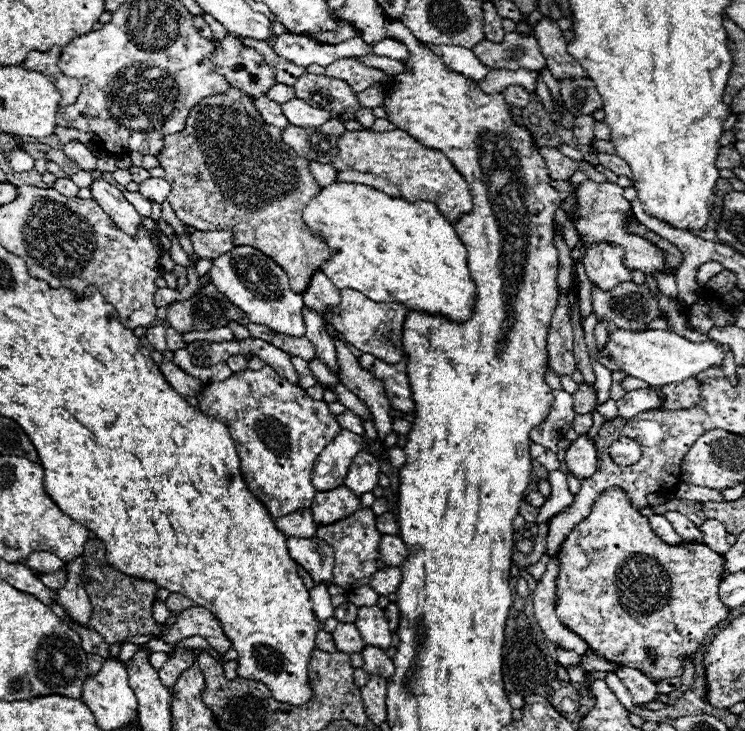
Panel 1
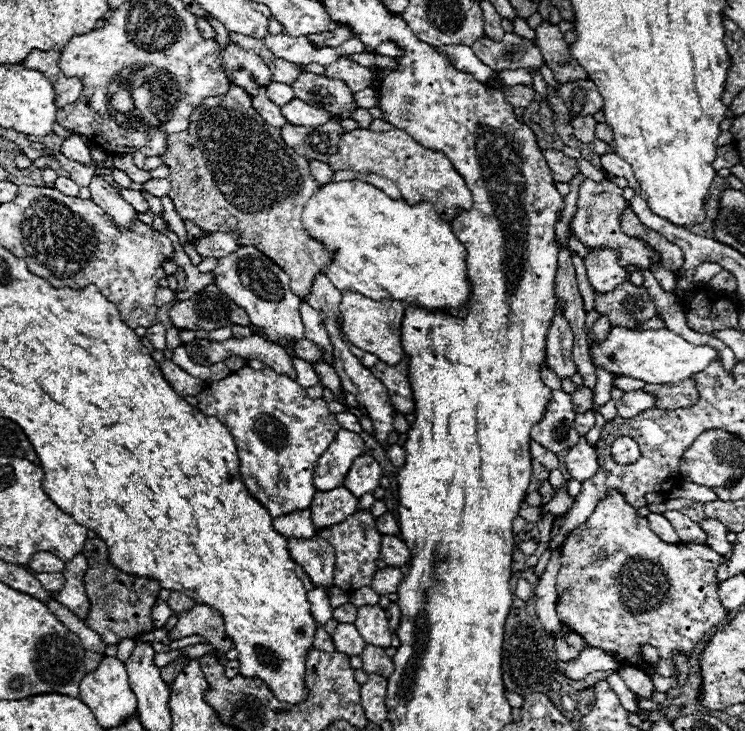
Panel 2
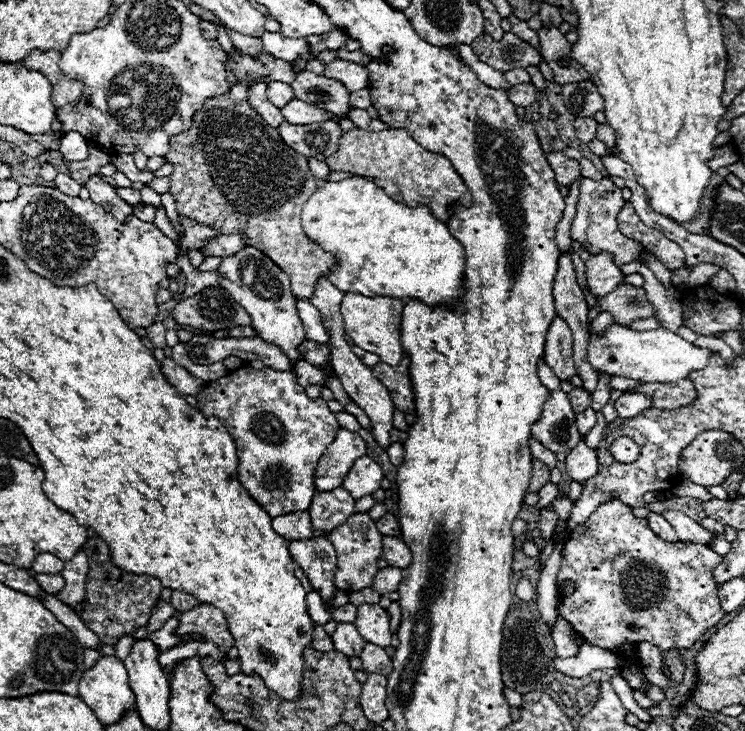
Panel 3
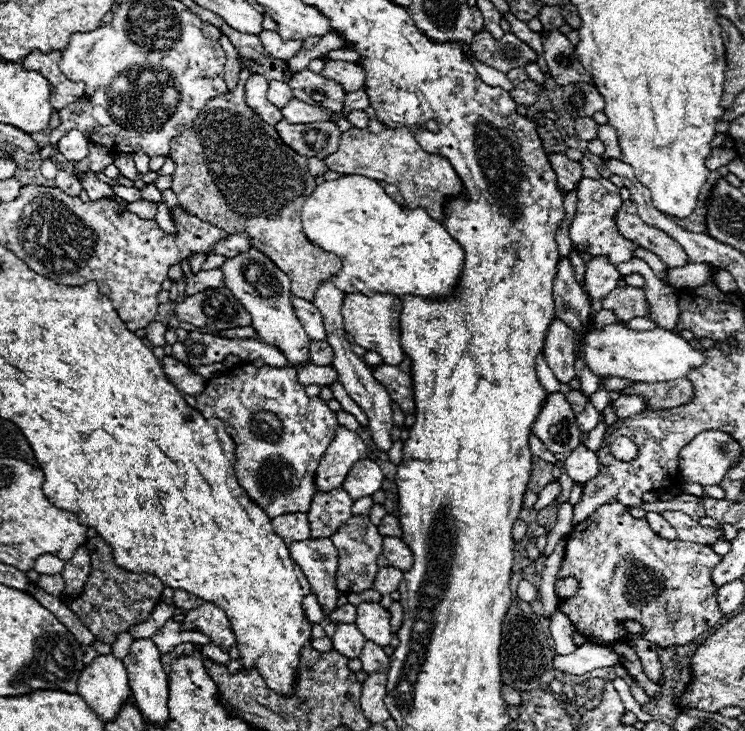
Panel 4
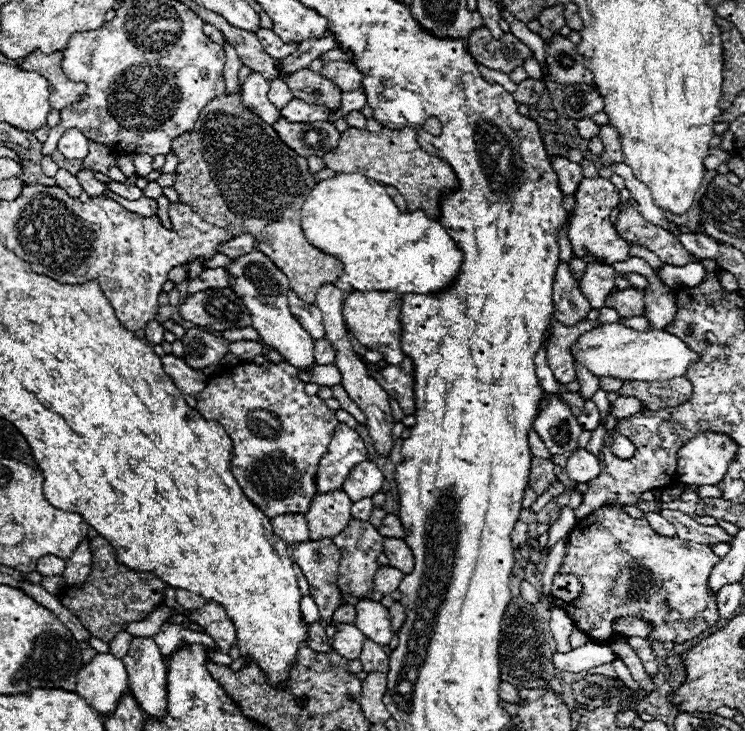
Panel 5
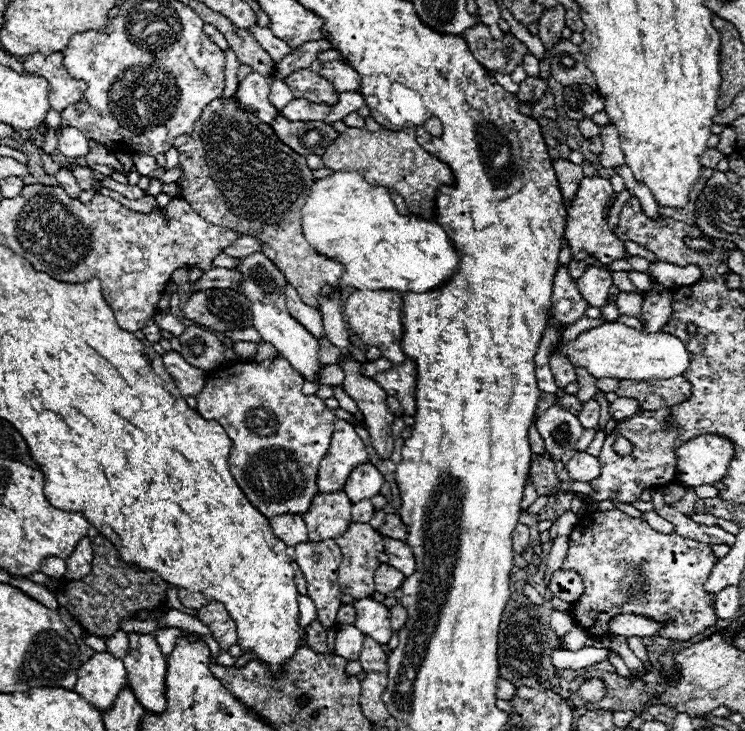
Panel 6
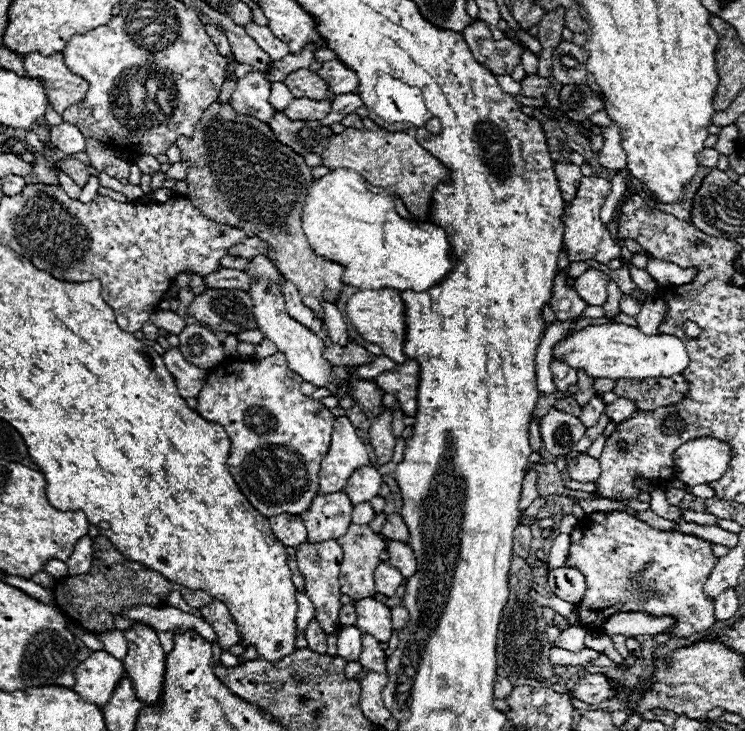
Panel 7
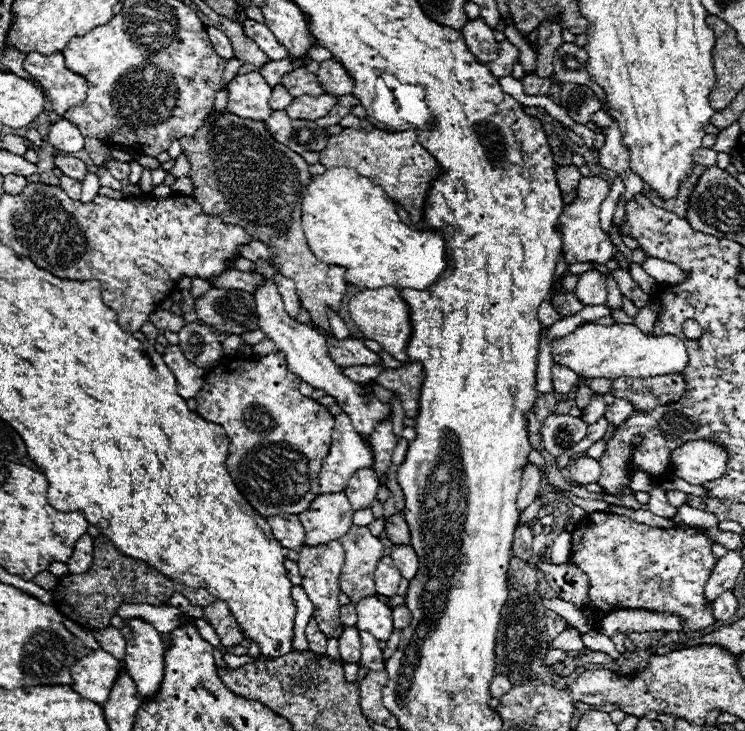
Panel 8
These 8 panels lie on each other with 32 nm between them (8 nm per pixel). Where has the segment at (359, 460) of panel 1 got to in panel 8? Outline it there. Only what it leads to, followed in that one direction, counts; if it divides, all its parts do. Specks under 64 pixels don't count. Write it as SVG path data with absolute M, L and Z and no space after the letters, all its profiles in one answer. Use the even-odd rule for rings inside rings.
M364 468L350 478L350 484L346 486L344 494L348 496L350 506L354 510L358 510L358 508L364 508L364 506L372 504L378 488L380 488L380 484L378 484L376 472L372 468Z

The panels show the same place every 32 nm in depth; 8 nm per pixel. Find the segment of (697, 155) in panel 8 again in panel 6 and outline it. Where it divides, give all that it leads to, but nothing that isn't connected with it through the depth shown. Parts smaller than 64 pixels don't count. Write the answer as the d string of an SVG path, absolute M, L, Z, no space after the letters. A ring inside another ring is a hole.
M708 148L704 154L702 154L702 166L706 168L716 168L716 164L724 158L722 152L718 152L716 148Z

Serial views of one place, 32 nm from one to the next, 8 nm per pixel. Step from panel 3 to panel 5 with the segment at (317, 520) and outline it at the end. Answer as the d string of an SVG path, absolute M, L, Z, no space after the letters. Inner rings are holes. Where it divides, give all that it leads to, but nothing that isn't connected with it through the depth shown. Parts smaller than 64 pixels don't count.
M344 490L314 496L310 510L304 514L310 530L310 540L338 536L338 532L342 532L352 518L350 508L352 500Z

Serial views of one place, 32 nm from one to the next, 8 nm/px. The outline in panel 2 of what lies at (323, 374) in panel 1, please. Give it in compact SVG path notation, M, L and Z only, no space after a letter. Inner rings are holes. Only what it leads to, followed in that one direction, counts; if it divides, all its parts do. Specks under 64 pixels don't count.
M326 362L314 364L314 370L320 374L320 384L322 384L324 388L332 390L332 392L334 392L334 396L336 396L336 400L340 400L340 402L344 404L342 392L340 392L340 388L342 388L342 386L340 386L340 380L338 380L336 370L334 370L330 364L326 364Z

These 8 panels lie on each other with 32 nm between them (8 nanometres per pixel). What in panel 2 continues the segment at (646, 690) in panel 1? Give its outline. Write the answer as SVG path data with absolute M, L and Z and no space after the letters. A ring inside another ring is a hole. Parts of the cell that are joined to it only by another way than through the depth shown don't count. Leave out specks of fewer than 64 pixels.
M624 666L624 668L618 670L618 676L626 682L626 686L628 686L634 694L638 694L638 696L642 696L642 698L650 698L654 686L652 686L652 682L648 680L648 676L646 676L642 670Z

